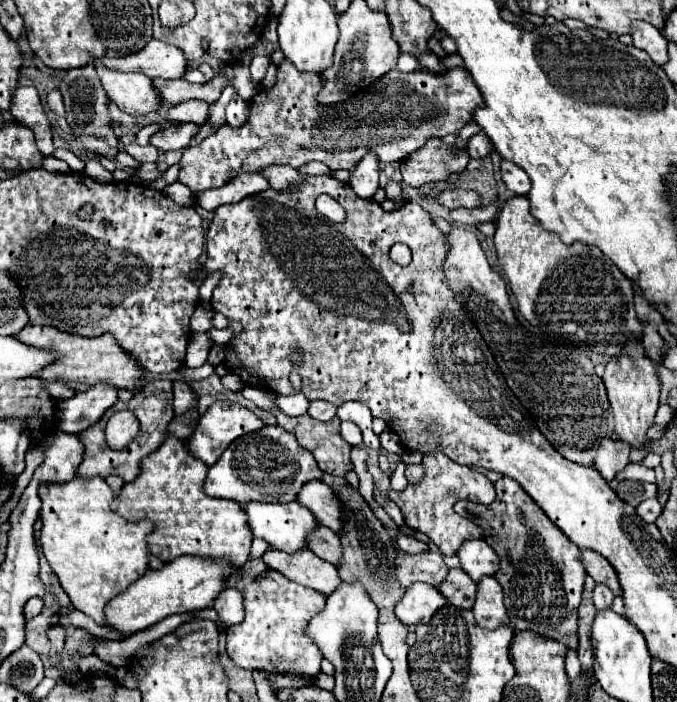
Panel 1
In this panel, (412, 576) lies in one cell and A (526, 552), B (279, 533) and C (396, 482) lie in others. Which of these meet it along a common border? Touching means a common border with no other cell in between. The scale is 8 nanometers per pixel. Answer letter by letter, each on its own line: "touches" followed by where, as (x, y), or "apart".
A: apart
B: apart
C: apart

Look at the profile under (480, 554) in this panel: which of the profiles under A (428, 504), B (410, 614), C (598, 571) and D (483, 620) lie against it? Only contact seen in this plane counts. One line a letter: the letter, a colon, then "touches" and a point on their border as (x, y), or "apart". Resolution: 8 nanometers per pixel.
A: touches (466, 540)
B: apart
C: apart
D: touches (484, 576)

